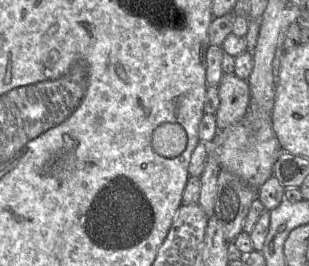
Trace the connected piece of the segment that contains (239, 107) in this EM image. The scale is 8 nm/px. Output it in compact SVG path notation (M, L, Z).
M224 73L219 88L220 104L215 113L218 130L225 129L246 114L250 104L250 86L235 74Z

